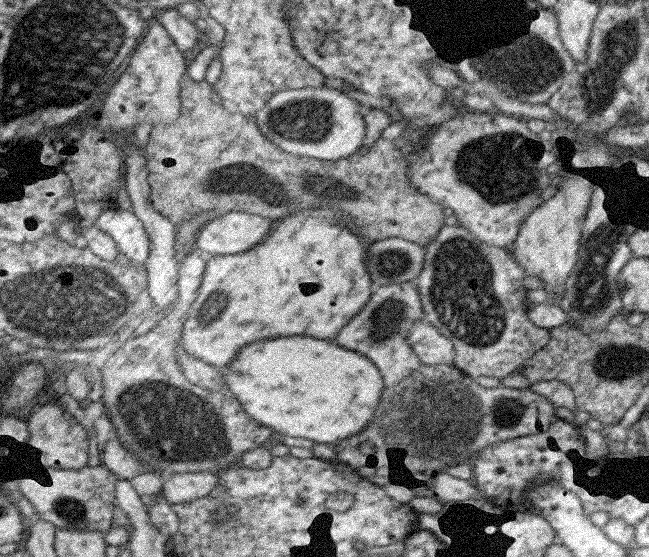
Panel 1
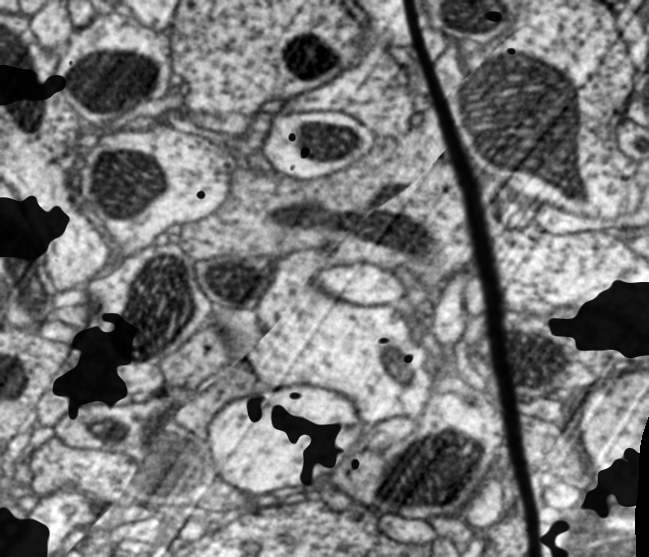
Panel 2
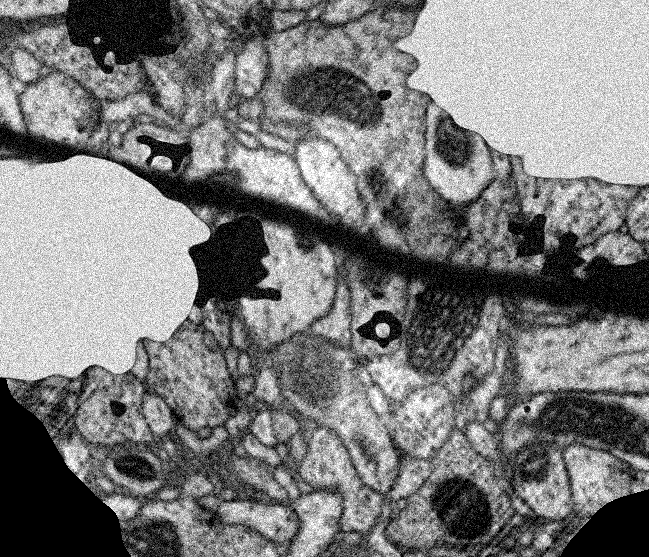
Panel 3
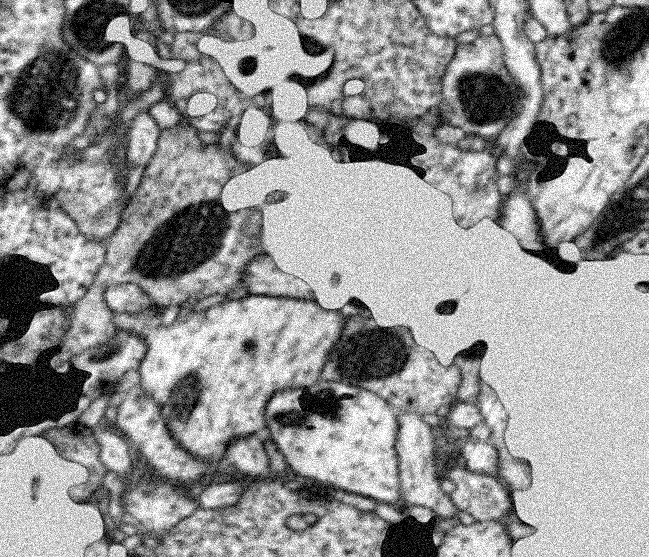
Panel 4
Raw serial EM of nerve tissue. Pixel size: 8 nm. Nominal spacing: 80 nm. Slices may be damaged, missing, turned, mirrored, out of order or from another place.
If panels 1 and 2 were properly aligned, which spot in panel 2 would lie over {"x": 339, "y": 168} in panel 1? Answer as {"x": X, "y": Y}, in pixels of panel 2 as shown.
{"x": 286, "y": 188}

